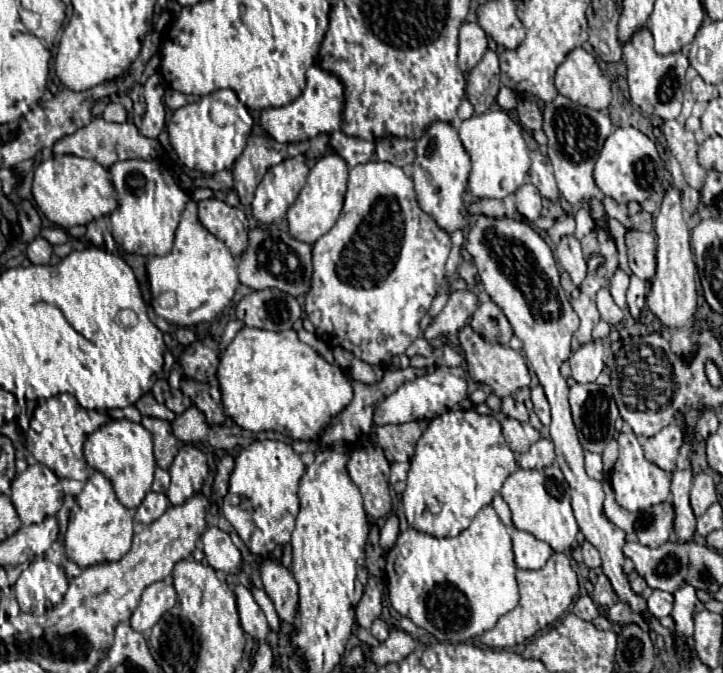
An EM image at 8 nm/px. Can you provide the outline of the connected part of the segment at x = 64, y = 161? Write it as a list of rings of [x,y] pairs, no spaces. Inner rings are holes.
[[[73,154],[53,158],[35,168],[33,198],[39,210],[57,226],[71,228],[77,224],[89,224],[91,220],[111,214],[117,208],[117,192],[113,188],[109,170],[95,160],[79,158]]]

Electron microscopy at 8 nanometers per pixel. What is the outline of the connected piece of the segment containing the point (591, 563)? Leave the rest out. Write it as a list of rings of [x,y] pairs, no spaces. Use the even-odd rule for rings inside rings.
[[[589,542],[583,544],[583,562],[589,568],[601,568],[601,556],[599,556],[597,548],[593,548]]]

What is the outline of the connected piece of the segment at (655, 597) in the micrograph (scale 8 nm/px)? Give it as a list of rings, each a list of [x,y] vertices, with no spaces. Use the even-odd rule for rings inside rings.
[[[653,590],[653,594],[647,600],[649,606],[649,614],[655,618],[665,618],[671,614],[673,608],[673,596],[669,592],[663,590]]]

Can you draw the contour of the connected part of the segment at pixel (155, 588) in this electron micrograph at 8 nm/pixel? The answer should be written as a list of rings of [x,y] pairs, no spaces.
[[[161,580],[145,588],[139,606],[131,616],[131,628],[137,632],[151,630],[157,620],[177,604],[177,592],[171,580]]]

